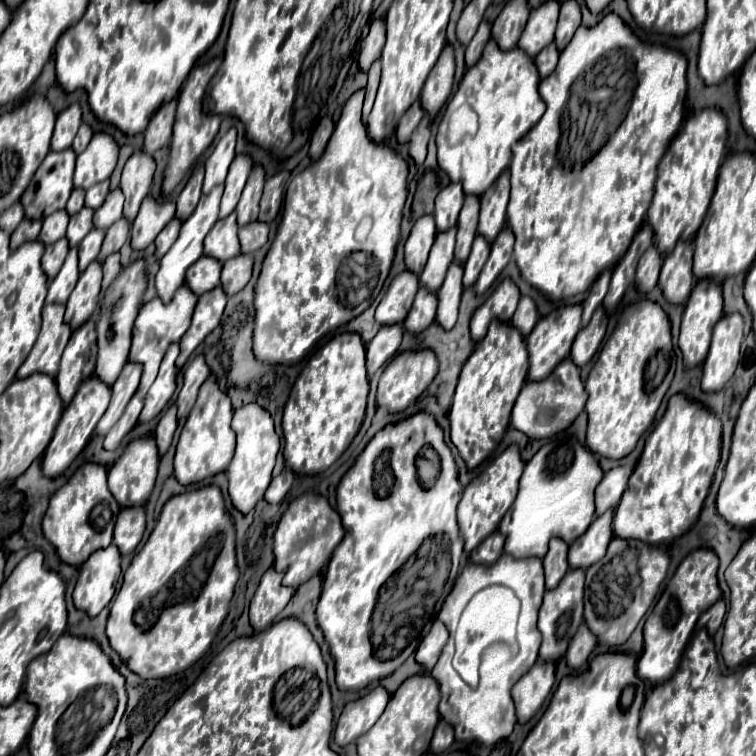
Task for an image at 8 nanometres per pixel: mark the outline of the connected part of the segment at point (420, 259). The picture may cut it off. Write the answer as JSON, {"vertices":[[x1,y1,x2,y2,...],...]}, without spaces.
{"vertices":[[422,216,416,220,410,238,406,240,406,268,414,274,420,274,426,266,430,248,436,238,436,226,432,216]]}

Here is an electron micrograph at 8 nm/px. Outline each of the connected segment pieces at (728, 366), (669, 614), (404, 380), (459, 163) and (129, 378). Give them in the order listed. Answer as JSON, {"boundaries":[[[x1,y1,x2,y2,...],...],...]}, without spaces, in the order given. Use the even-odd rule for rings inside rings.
{"boundaries":[[[730,314,720,320,714,328,712,346,708,358,704,362,702,390,704,392,720,392,726,382,734,376,734,370,740,362,740,344,744,340,742,334,742,316]],[[700,548,690,552,682,564,678,566,676,574,668,582,666,590,662,592,660,600,656,602,654,610,646,618,644,624,644,652,638,658,638,676,642,680,648,680,652,684,662,684,672,678,672,674,678,670,682,652,692,636,692,630,696,626,696,620,702,612,706,612,718,598,718,556,712,550]],[[402,352,380,376,378,406,390,414,404,412,430,386,436,376,436,356,432,352]],[[494,40,486,44,484,54,478,60,476,68,470,68,464,74,458,92,446,106,444,118,438,128,436,146,438,146,440,168,450,176,452,182,462,182,466,194,482,196,486,188,490,188,494,180,510,166,512,144,516,144,522,136,526,136,528,130,542,118,546,104,538,94,538,84,540,76,534,66,534,60,526,56,526,52,520,52,520,48,514,48,512,52,500,52],[462,104,472,106,472,110,480,118,480,128,476,136,466,138,460,144,450,144,448,142,450,114]],[[128,362,122,370,122,374,118,376,116,384,112,386,112,400,108,410,104,412,104,416,100,418,98,426,96,426,96,434,98,436,106,436,108,430,120,420,126,404,130,402,130,398,134,396,138,384,140,384,140,364,132,364]]]}

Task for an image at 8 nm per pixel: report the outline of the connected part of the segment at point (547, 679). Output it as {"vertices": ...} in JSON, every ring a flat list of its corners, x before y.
{"vertices":[[540,660,526,672,512,688,512,698,516,704,516,718,526,724,546,702,554,686,554,664,540,664]]}

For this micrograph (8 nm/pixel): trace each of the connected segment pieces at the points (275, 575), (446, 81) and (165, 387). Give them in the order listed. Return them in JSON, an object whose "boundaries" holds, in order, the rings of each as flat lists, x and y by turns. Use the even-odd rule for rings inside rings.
{"boundaries":[[[270,568,252,598,250,604,250,624,252,626,270,626,274,618,284,610,284,606,290,602,294,590,282,586,282,572,276,572]],[[446,46,444,56,440,56,436,68,432,68,420,96,420,104,424,112,430,116,430,122,438,116,438,112,446,104,452,92,452,82,454,82,454,52,452,46]],[[172,344,172,348,168,348,168,352,166,352,166,356,162,360,158,378,150,386,148,396,144,400,144,408,142,408,142,414,138,418,138,424,154,420,164,410,168,400,172,398,172,394,176,390,176,366,174,366,174,362,176,362,178,352,180,352,178,344]]]}

